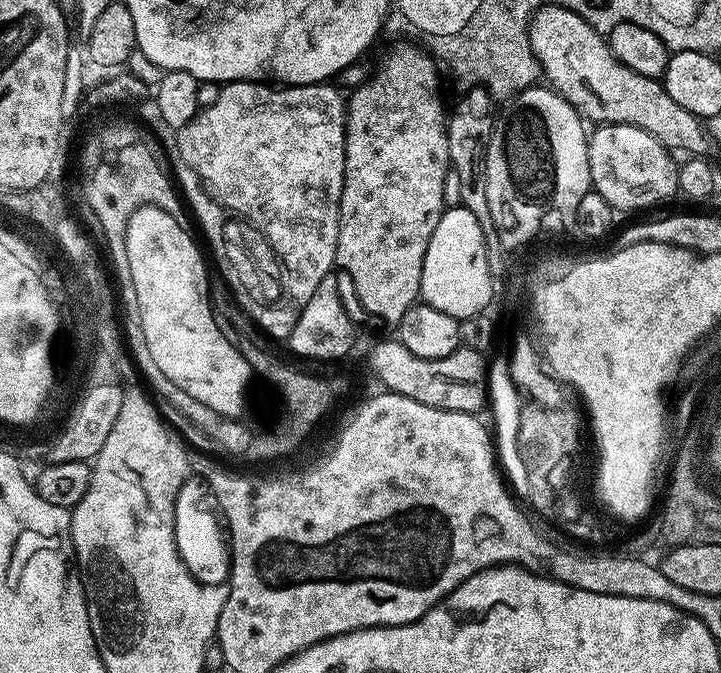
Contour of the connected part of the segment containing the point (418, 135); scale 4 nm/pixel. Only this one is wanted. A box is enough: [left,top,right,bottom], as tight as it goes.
[336,44,450,326]

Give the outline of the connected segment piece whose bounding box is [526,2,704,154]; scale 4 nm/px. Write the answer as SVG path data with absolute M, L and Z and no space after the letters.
M549 2L534 11L526 24L526 44L530 49L530 56L540 63L544 76L552 91L558 93L564 101L572 105L585 121L597 120L597 125L629 124L646 130L659 144L669 150L684 147L688 154L700 154L704 148L704 136L700 133L701 124L697 117L692 116L665 90L663 83L655 76L643 76L630 66L621 62L609 46L607 39L596 32L569 8L561 8L559 3Z

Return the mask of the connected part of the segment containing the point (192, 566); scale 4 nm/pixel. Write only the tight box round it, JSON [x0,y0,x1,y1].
[175,473,231,585]

